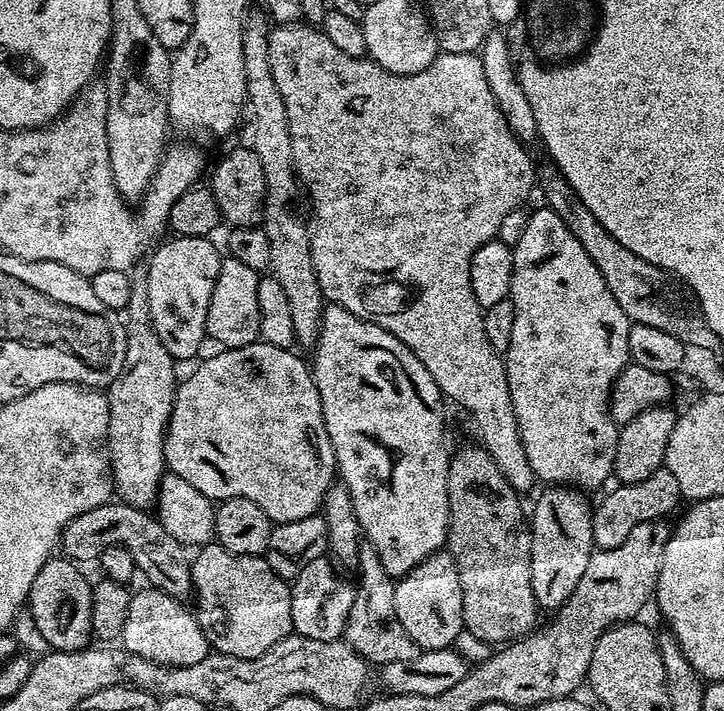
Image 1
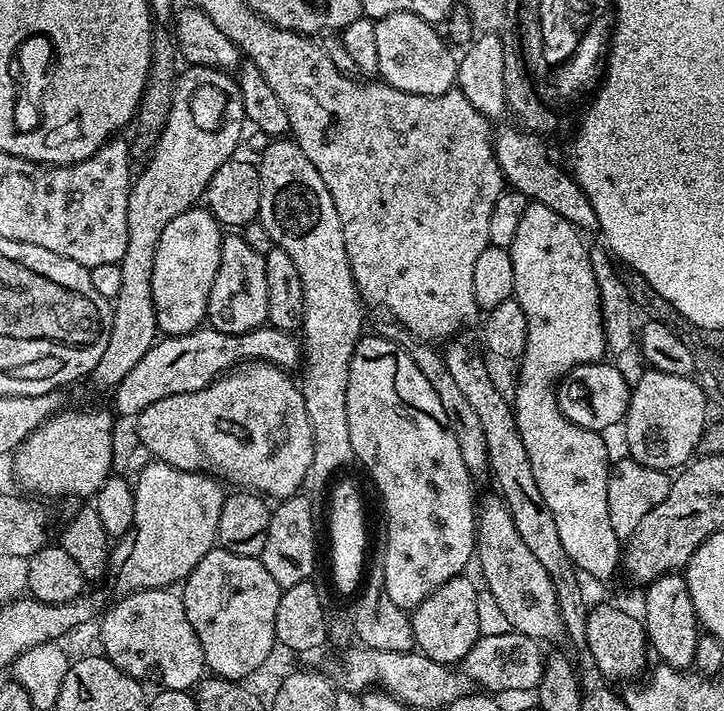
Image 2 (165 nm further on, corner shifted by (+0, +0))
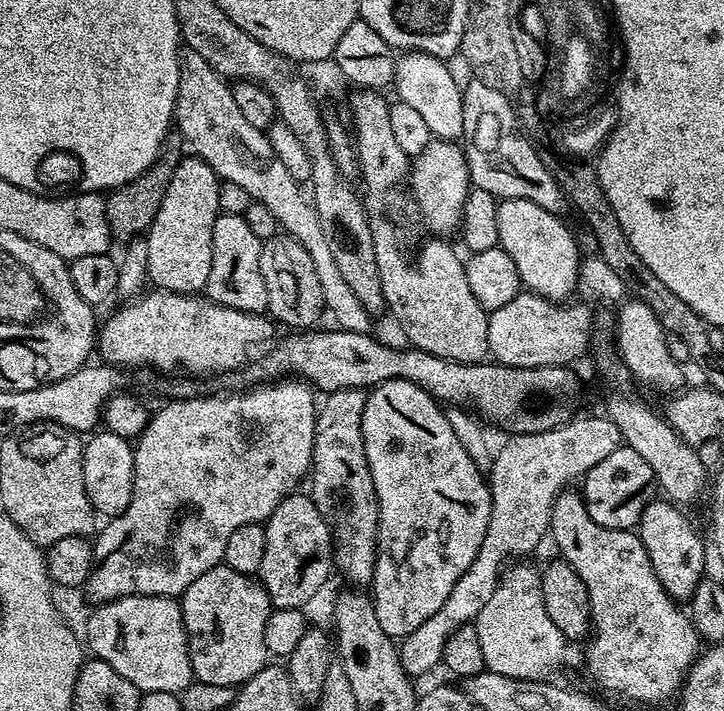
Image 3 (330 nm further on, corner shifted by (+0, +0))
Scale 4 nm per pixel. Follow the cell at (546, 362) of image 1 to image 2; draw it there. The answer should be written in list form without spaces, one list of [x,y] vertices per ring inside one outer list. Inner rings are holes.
[[[529,202],[522,222],[518,222],[518,234],[510,249],[514,262],[514,298],[526,314],[526,346],[524,355],[518,361],[520,381],[516,384],[516,397],[510,403],[518,422],[518,434],[526,445],[526,455],[538,481],[538,490],[554,514],[558,526],[558,538],[562,538],[562,550],[572,559],[573,564],[585,577],[608,580],[622,564],[622,540],[614,534],[610,526],[610,506],[606,506],[606,486],[608,485],[608,444],[599,432],[591,432],[566,418],[556,401],[556,385],[574,366],[594,364],[606,356],[607,338],[603,328],[598,284],[591,269],[589,249],[584,244],[585,237],[573,224],[566,222],[562,214],[550,210],[550,206]]]

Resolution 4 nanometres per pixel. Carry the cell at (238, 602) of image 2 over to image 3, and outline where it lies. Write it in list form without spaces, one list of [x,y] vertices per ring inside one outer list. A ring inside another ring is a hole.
[[[217,566],[206,570],[202,578],[194,578],[194,582],[186,586],[178,603],[182,610],[182,622],[186,630],[188,653],[195,679],[210,682],[210,686],[236,688],[257,676],[269,663],[270,657],[266,650],[266,618],[271,614],[273,607],[259,579],[238,574],[238,570]]]

